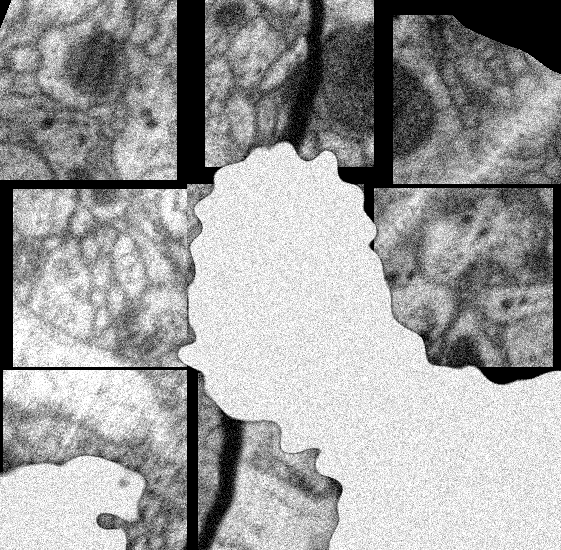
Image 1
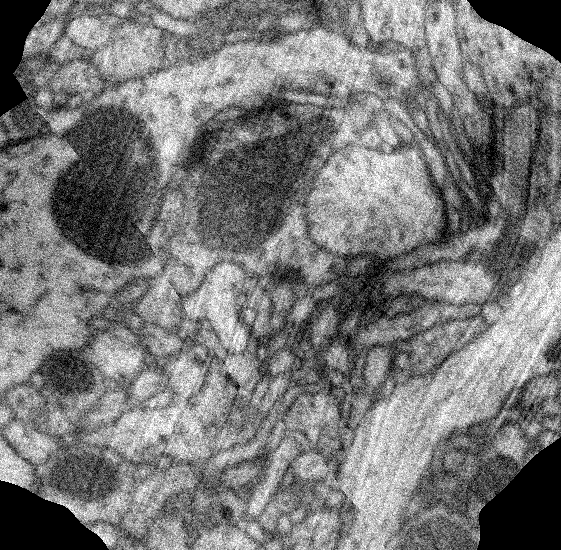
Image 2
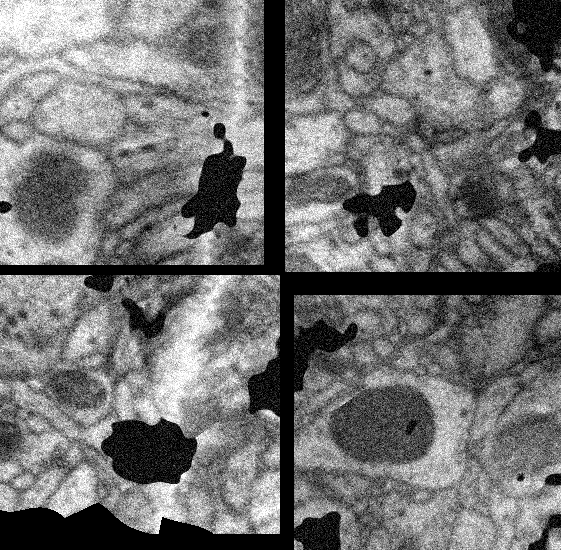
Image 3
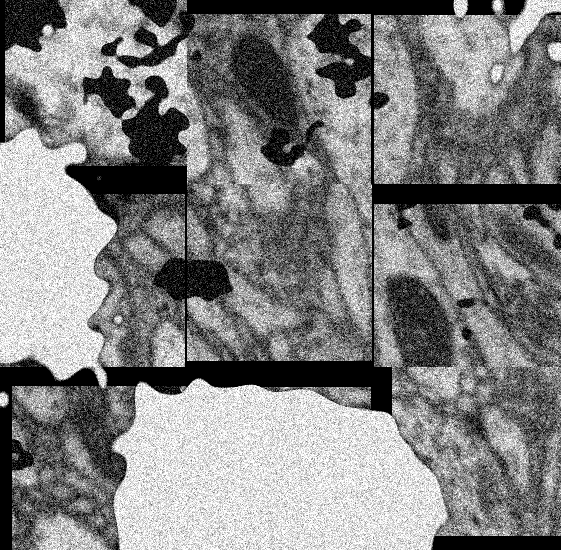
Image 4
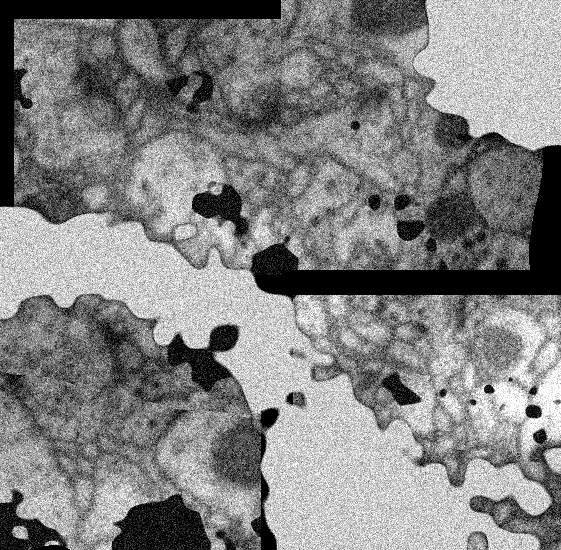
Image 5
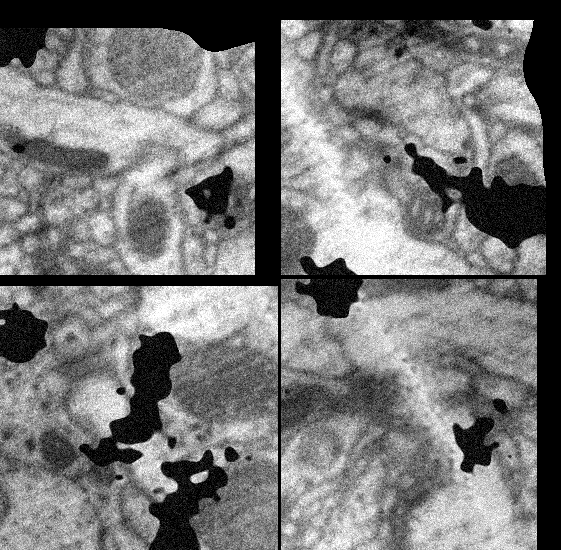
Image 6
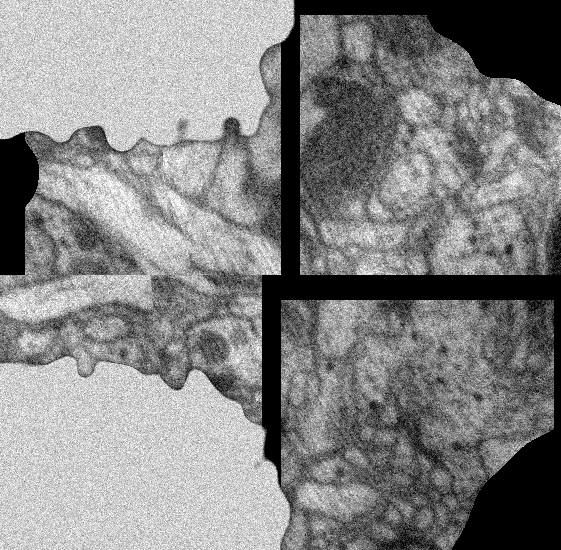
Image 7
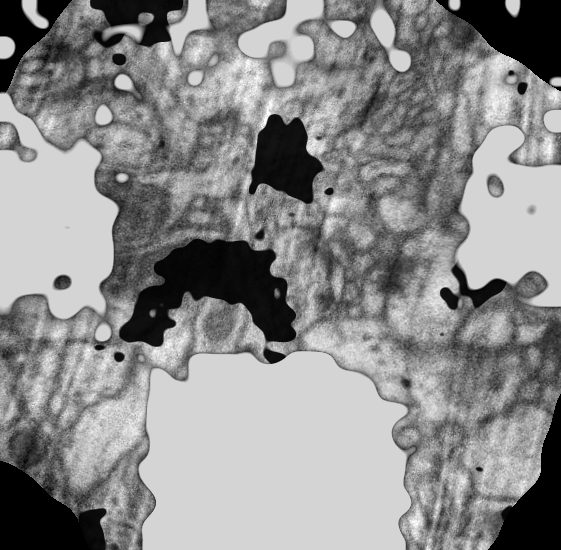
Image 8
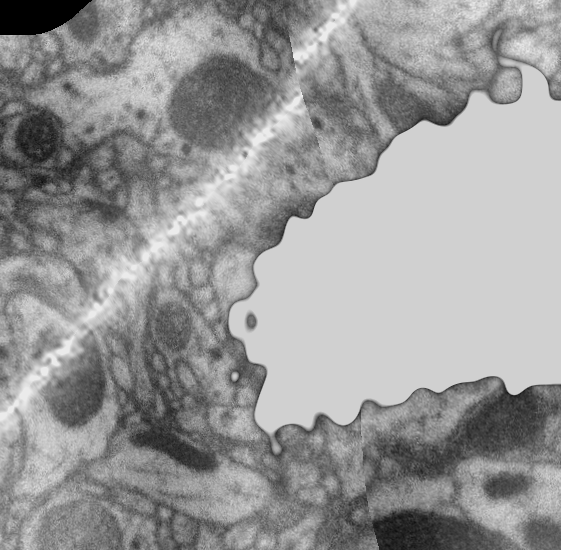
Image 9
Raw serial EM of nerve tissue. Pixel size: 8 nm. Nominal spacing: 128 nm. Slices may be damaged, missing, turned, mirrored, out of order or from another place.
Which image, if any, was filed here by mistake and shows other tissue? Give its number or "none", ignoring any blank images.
4

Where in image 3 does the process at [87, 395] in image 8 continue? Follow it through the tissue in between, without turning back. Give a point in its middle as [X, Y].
[87, 115]

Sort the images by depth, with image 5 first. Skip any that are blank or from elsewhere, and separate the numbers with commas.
5, 1, 2, 6, 9, 3, 7, 8

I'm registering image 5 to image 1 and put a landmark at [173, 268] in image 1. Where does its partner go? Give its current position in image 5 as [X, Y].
[364, 174]

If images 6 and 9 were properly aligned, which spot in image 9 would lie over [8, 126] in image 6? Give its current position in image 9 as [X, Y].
[203, 467]

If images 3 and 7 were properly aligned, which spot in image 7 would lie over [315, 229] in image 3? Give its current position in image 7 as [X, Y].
[250, 309]

